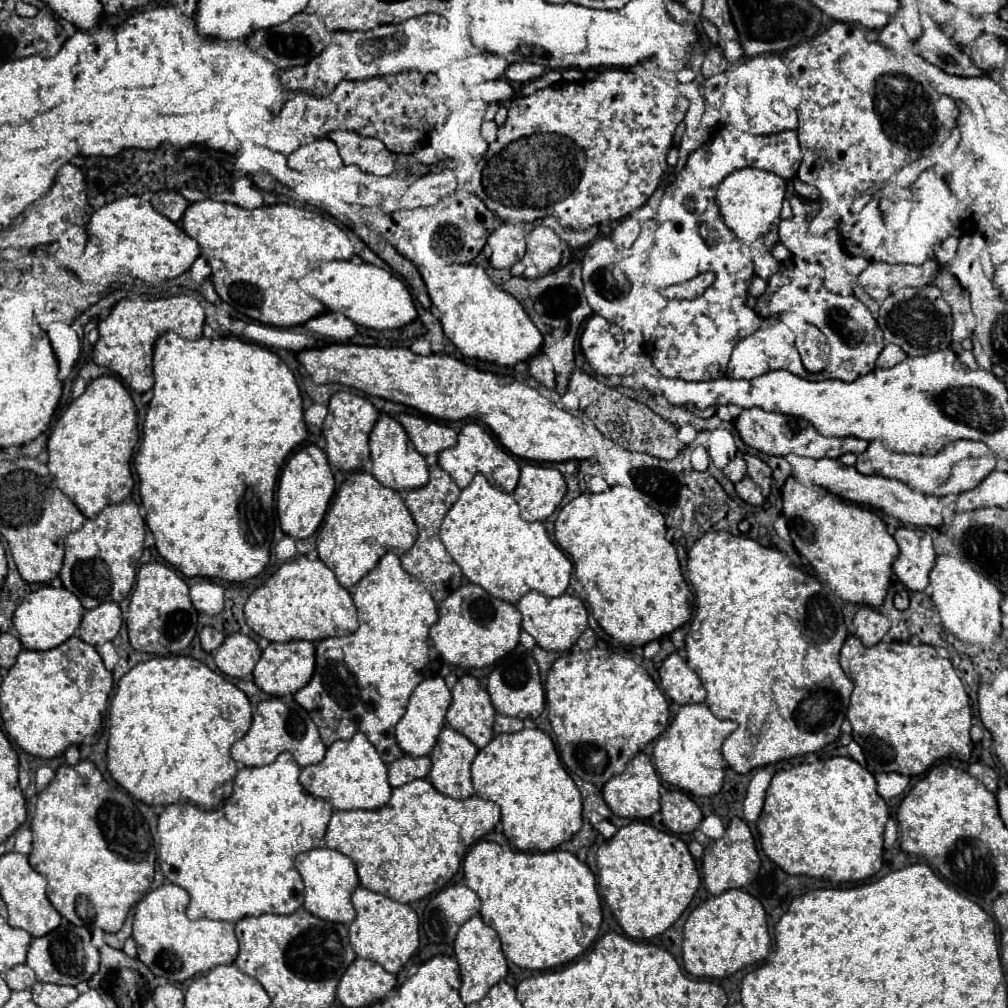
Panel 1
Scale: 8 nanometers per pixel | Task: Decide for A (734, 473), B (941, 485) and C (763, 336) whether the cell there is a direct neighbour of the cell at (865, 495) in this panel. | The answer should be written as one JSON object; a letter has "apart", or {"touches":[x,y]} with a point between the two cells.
{"A":"apart","B":{"touches":[896,479]},"C":"apart"}

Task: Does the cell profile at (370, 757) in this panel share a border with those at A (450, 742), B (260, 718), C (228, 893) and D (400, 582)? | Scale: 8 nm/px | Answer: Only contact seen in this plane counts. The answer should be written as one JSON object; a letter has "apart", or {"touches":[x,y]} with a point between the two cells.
{"A":"apart","B":{"touches":[318,761]},"C":{"touches":[312,793]},"D":{"touches":[367,739]}}

